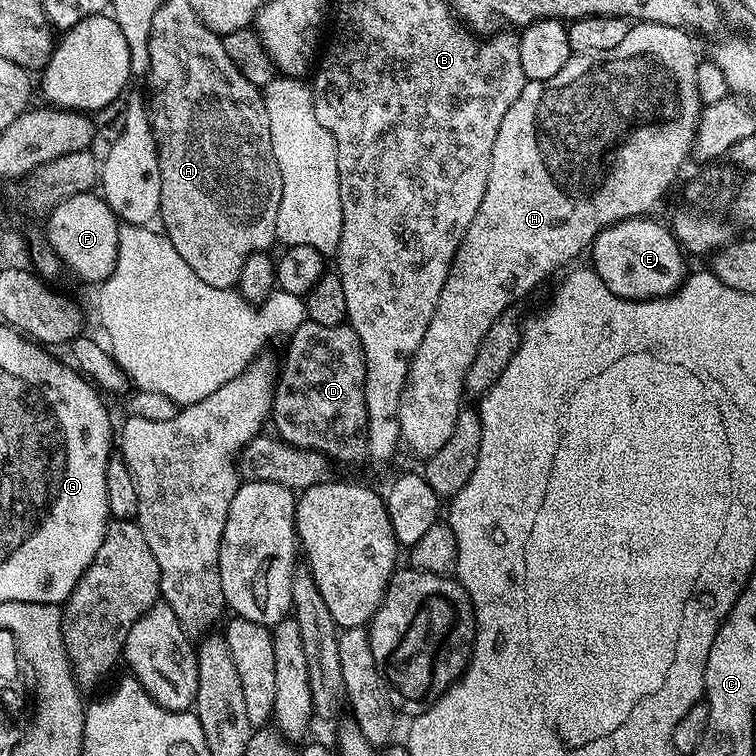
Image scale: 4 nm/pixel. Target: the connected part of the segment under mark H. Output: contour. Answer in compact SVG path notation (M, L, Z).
M637 23L635 26L629 27L626 34L626 42L621 42L618 46L614 46L614 50L598 50L597 52L591 52L590 54L573 54L569 56L566 66L562 66L562 70L558 70L558 74L554 74L554 78L549 80L530 80L527 81L522 90L522 94L518 94L518 98L514 98L514 106L510 106L510 110L506 110L506 118L502 118L502 126L498 126L498 138L494 138L494 154L490 154L490 178L486 182L486 194L482 194L482 206L478 206L478 214L474 218L474 222L470 222L470 226L466 230L466 234L462 238L462 242L458 246L456 251L456 257L452 259L452 268L448 271L448 277L446 282L442 286L442 294L438 298L438 306L434 310L434 314L430 318L430 326L426 326L426 334L422 336L422 342L418 346L418 350L414 354L414 358L410 362L410 370L408 371L408 377L404 383L404 393L400 399L400 438L403 447L408 447L410 451L417 452L420 458L427 458L433 456L438 450L442 450L442 446L446 442L446 438L450 438L450 433L454 431L454 422L458 422L458 414L462 407L462 401L460 399L466 396L464 390L464 379L466 374L470 370L470 362L474 362L474 354L478 354L478 346L482 342L482 338L486 334L486 330L490 330L490 326L494 326L494 322L499 316L505 315L509 311L508 304L516 304L523 296L528 296L540 283L543 282L547 276L555 274L559 268L567 269L575 256L580 256L589 251L593 242L596 241L596 236L604 228L610 227L612 224L618 223L620 220L630 220L633 218L644 218L649 215L648 212L664 195L668 192L668 187L676 180L676 175L680 172L680 167L683 166L687 160L690 160L692 156L692 146L696 142L696 131L700 125L700 117L702 113L702 105L700 102L700 95L698 94L698 74L696 68L701 62L701 57L696 56L696 48L692 45L693 37L689 35L683 28L671 28L670 26L662 26L661 24L642 24Z

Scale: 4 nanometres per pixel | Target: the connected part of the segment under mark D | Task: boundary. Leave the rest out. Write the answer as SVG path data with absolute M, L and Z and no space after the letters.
M313 320L297 323L287 337L284 365L279 365L272 393L271 423L276 423L275 435L295 448L313 448L329 460L340 464L356 464L368 456L368 411L364 401L364 351L358 334L347 323L338 326L318 326Z

